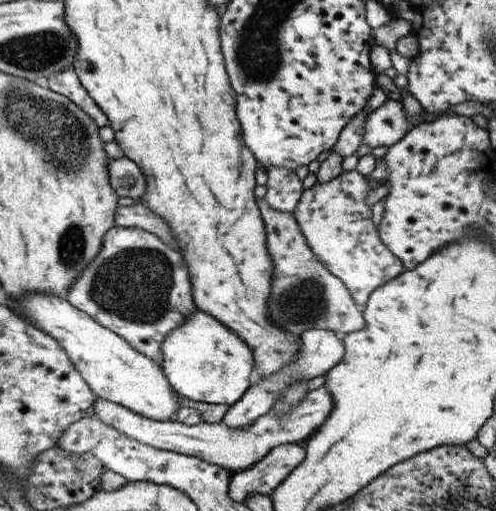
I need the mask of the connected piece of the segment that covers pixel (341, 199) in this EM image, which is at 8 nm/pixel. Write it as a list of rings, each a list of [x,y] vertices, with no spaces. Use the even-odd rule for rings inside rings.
[[[355,169],[341,172],[327,182],[317,182],[302,190],[292,212],[299,232],[305,237],[305,243],[315,259],[345,285],[355,304],[365,304],[373,289],[403,272],[399,259],[379,240],[377,226],[371,221],[371,206],[364,202],[375,184],[378,183],[369,175],[362,175]]]

